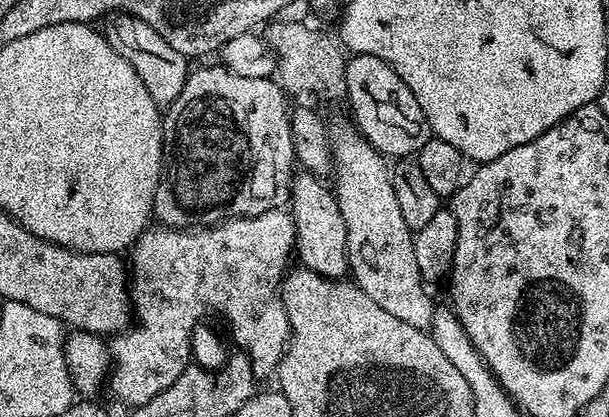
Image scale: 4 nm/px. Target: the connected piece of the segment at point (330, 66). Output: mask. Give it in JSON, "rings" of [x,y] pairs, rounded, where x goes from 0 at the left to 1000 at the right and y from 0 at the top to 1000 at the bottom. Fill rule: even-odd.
{"rings":[[[455,46],[433,72],[432,86],[455,137],[452,192],[468,221],[470,235],[506,261],[521,261],[532,242],[565,245],[570,218],[568,129],[548,91],[547,101],[537,82],[507,67],[506,58],[471,55]]]}

